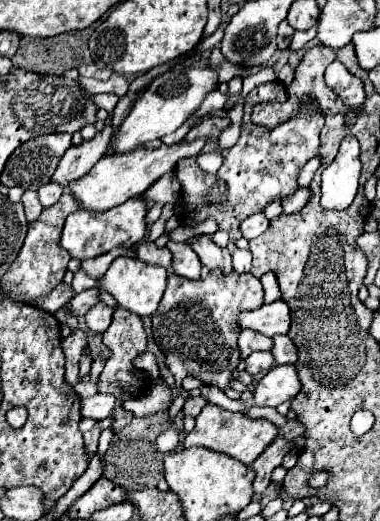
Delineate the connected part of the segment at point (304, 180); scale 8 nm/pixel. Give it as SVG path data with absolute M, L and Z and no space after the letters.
M314 157L310 159L305 166L301 169L298 175L299 187L309 187L313 176L316 171L321 167L321 160L319 157Z

